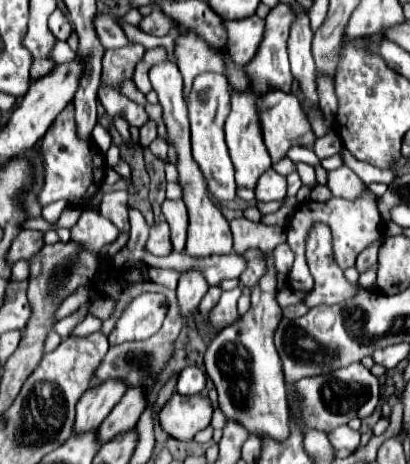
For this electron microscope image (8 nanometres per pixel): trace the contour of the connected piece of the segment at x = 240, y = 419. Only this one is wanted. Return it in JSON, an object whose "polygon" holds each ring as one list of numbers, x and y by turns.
{"polygon":[[272,253,266,255,266,273,252,287,252,307,234,325,218,333,204,355,206,373,216,385,218,405,228,421,244,425,250,435,272,437,274,441,286,441,290,437,290,409,286,403,284,371,276,353,272,335,282,319,282,307,276,301,276,267,272,265]]}

